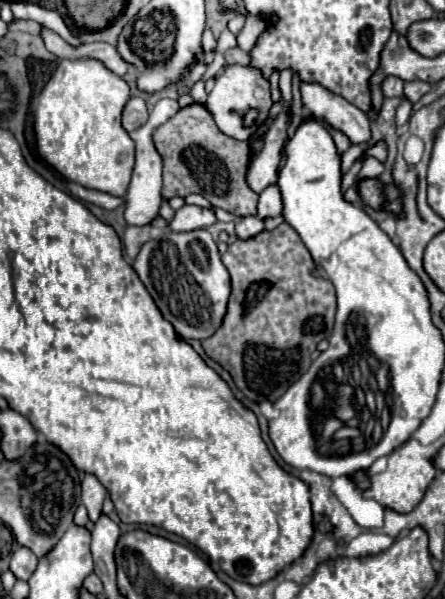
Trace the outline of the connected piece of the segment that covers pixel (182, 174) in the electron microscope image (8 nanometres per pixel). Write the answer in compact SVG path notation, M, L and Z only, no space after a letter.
M194 102L180 108L176 116L154 132L154 144L164 162L162 194L166 200L174 196L184 198L188 194L200 194L212 206L228 210L236 216L256 214L258 194L246 182L246 172L252 158L250 140L238 142L222 134L204 104Z

